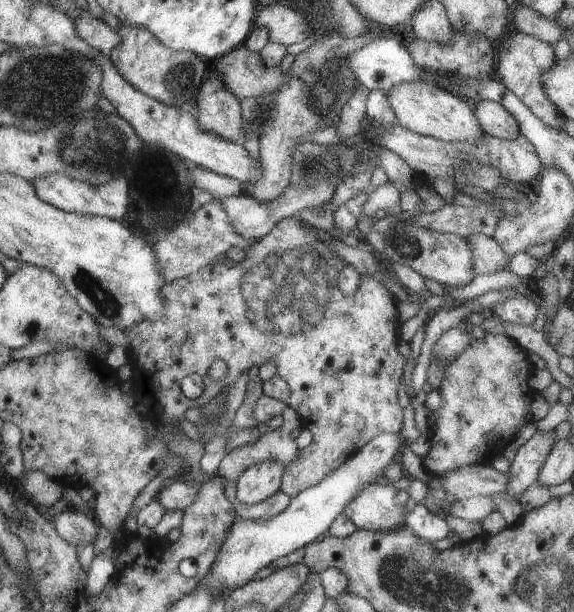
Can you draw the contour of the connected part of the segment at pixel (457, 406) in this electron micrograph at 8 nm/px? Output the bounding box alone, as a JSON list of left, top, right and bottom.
[421,333,542,476]

